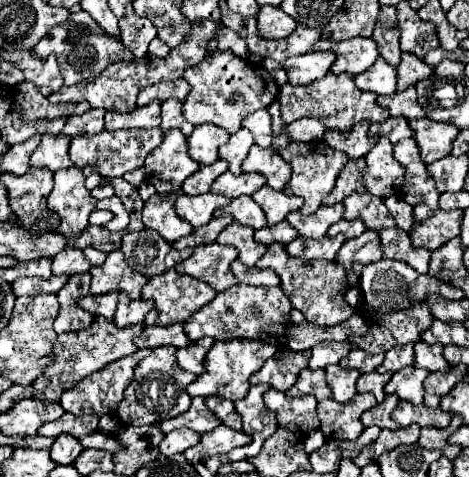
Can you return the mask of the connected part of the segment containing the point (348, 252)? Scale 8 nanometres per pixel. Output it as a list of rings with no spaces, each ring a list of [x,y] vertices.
[[[366,230],[362,236],[346,240],[344,246],[340,248],[340,252],[336,254],[336,262],[340,266],[344,266],[346,270],[346,278],[350,286],[358,284],[358,276],[354,274],[354,262],[360,264],[370,264],[370,262],[378,262],[382,258],[382,250],[380,250],[380,238],[378,234]]]

